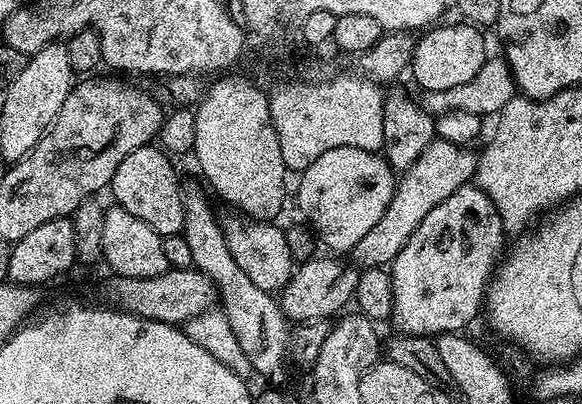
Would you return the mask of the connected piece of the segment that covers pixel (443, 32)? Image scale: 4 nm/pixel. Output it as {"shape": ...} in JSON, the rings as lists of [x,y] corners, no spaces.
{"shape":[[[458,23],[459,25],[443,25],[436,24],[434,27],[428,28],[422,34],[423,37],[414,42],[414,53],[411,56],[409,73],[415,76],[415,81],[420,85],[423,91],[445,91],[453,87],[461,87],[461,83],[469,83],[469,79],[473,79],[473,75],[477,75],[477,71],[481,71],[481,67],[487,62],[489,50],[483,42],[483,37],[478,28],[470,23]]]}

